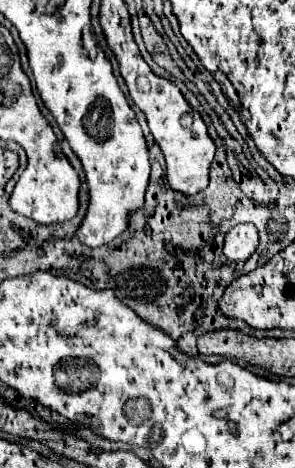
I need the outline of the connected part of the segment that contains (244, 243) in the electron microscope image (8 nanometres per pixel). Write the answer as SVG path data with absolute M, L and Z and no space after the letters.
M238 224L226 234L224 256L232 262L246 262L258 248L258 230L254 224Z

